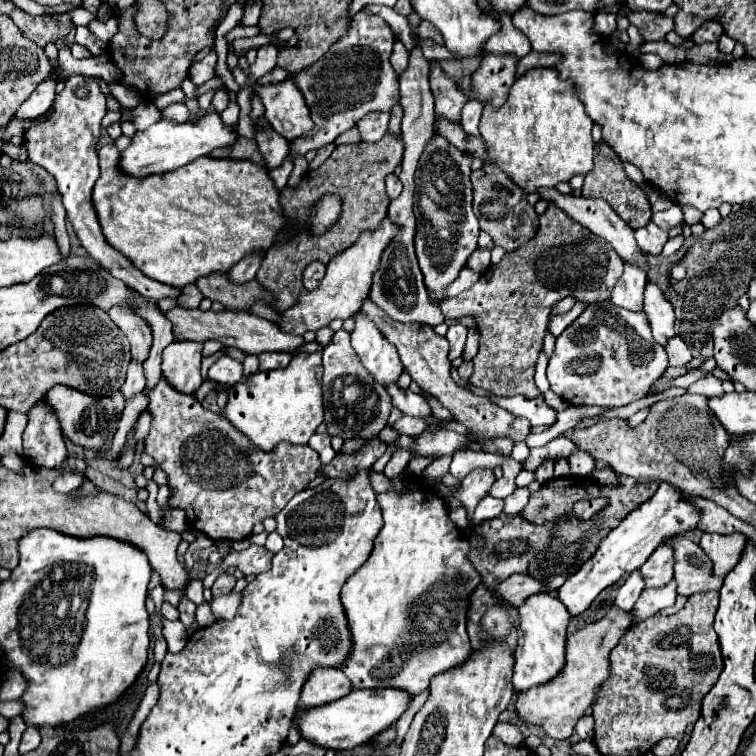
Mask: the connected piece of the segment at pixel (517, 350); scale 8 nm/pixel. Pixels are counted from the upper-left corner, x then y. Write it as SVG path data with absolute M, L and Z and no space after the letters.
M549 204L539 222L539 230L531 242L505 254L493 272L491 268L483 272L469 290L441 302L445 318L459 318L461 314L477 318L481 338L469 382L497 396L541 396L541 390L533 382L533 372L555 302L565 296L573 296L585 304L605 302L623 274L623 260L611 244L579 226L579 222L569 220L555 204Z

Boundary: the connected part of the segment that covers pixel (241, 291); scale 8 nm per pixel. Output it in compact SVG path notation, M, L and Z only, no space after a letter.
M213 272L209 276L203 276L195 282L195 286L203 292L205 298L213 302L221 302L227 310L245 310L251 308L251 304L257 298L263 298L267 304L273 302L273 296L263 292L263 288L257 284L257 280L245 282L245 284L233 284L229 278L229 272Z

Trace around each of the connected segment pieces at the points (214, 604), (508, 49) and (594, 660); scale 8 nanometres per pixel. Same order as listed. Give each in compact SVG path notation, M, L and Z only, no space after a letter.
M232 593L211 599L211 610L217 620L230 620L237 613L237 609L241 603L242 594Z
M503 13L500 16L500 23L503 30L499 30L499 34L495 38L491 38L491 42L487 42L487 52L515 54L517 58L523 58L525 54L529 54L531 44L527 40L527 36L511 24L511 16L508 13Z
M611 604L611 608L601 620L579 628L575 634L569 634L565 654L567 664L563 668L563 674L559 674L555 682L547 682L547 686L535 686L535 690L519 692L517 700L519 716L525 722L543 726L545 732L549 736L555 736L557 740L569 740L575 734L577 720L595 702L597 690L611 674L609 652L615 648L615 644L629 630L631 624L633 624L633 612L621 610L617 604Z

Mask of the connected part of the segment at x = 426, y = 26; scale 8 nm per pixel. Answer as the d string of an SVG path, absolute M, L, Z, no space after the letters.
M423 20L423 24L417 28L417 32L419 32L421 38L431 38L431 40L435 40L437 44L443 44L443 38L441 38L439 30L437 30L431 22L427 22L427 20Z

